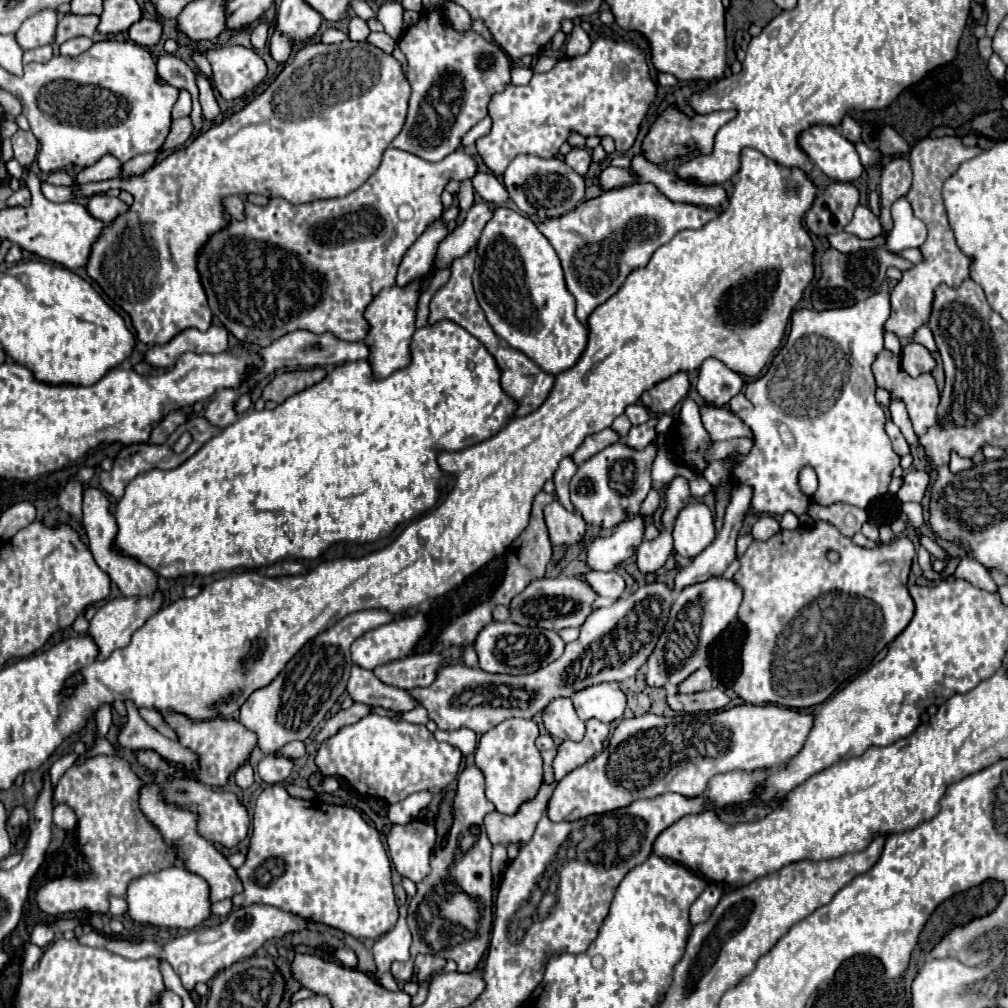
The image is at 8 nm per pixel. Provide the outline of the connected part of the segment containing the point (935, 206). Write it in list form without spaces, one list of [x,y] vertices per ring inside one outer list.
[[[956,136],[924,138],[910,152],[910,166],[914,172],[914,182],[912,182],[910,192],[906,194],[906,200],[910,202],[914,216],[926,224],[928,238],[926,238],[924,246],[920,248],[924,254],[924,262],[916,264],[912,270],[904,272],[902,280],[890,292],[892,316],[886,322],[886,330],[896,334],[900,340],[910,338],[912,332],[930,318],[934,290],[940,284],[948,284],[950,288],[958,288],[970,274],[970,260],[968,260],[968,256],[964,256],[960,252],[960,248],[954,240],[954,232],[948,224],[948,216],[946,216],[944,202],[942,202],[942,184],[944,184],[944,180],[948,180],[956,172],[960,162],[970,160],[970,158],[978,156],[980,152],[982,150],[978,146],[968,148]]]

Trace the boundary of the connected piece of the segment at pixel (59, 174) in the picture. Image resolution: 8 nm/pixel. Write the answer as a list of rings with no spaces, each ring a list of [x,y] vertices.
[[[56,170],[48,176],[46,182],[54,184],[54,186],[70,186],[70,184],[74,184],[74,178],[66,170]]]

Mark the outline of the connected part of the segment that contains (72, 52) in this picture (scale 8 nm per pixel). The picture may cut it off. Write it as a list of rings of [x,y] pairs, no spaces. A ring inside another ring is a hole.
[[[78,36],[78,38],[66,40],[64,44],[60,44],[60,54],[62,54],[62,56],[78,56],[78,54],[82,54],[84,50],[88,50],[90,46],[92,46],[92,40],[90,40],[90,38]]]

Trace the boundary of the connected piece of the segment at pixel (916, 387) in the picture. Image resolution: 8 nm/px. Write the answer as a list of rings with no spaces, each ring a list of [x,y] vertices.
[[[884,350],[878,360],[874,362],[874,376],[876,376],[876,384],[886,388],[892,396],[896,398],[902,398],[908,406],[908,414],[910,414],[910,420],[912,420],[912,426],[914,426],[914,432],[916,436],[922,436],[926,434],[926,430],[936,424],[936,406],[938,406],[938,400],[940,400],[940,394],[938,394],[938,388],[936,388],[936,382],[930,374],[922,374],[920,378],[912,378],[908,376],[904,370],[900,370],[898,366],[898,356],[890,354],[888,350]]]

